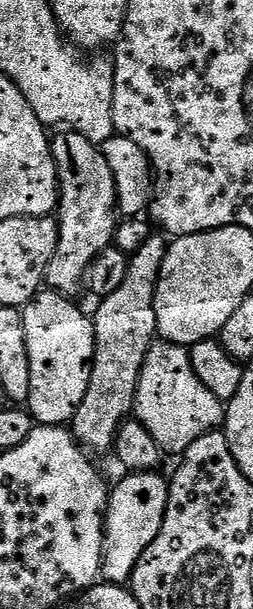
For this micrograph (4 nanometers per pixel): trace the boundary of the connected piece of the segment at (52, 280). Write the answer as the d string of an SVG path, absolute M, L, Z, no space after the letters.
M72 130L58 131L51 140L53 161L57 164L57 186L59 189L59 242L55 254L51 258L45 278L50 289L62 294L73 294L77 287L86 283L89 268L93 260L103 250L114 243L119 213L117 211L117 195L115 194L115 178L111 178L111 166L107 166L107 158L98 145L92 144L81 133Z

